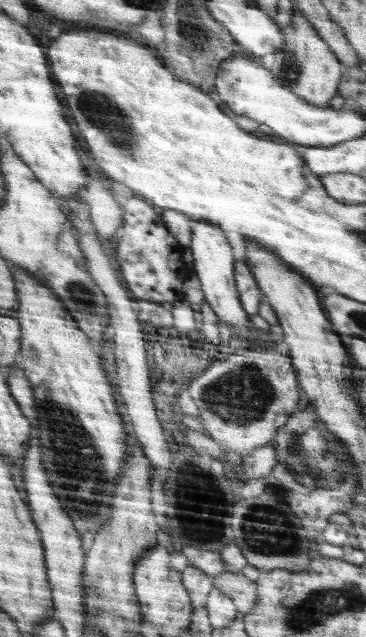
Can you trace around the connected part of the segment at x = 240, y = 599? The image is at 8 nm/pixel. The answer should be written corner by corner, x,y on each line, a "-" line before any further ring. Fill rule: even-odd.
241,572
215,575
214,589
229,596
235,602
236,611
241,616
252,614
258,600
258,587
256,582
249,580

